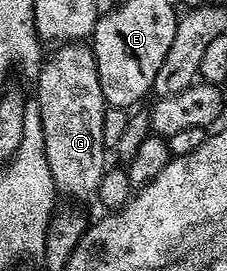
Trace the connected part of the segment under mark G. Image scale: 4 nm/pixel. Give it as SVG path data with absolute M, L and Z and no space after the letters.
M85 42L63 43L52 51L51 55L49 52L45 56L36 76L36 114L42 118L48 169L52 169L54 186L61 194L63 191L74 199L86 199L89 195L91 198L97 196L108 169L108 148L104 141L104 119L108 104L100 89L100 73L96 69L94 52Z

